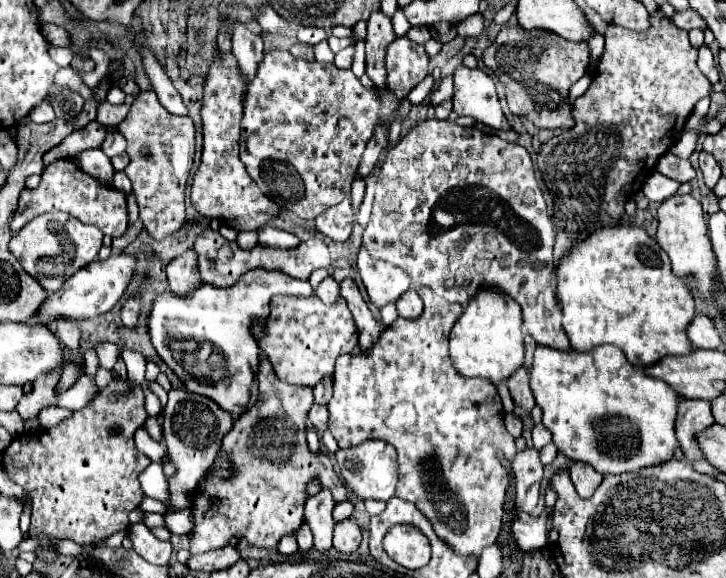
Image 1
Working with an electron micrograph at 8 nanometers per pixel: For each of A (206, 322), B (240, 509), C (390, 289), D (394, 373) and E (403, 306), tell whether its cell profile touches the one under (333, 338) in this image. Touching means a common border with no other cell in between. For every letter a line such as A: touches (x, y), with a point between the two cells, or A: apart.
A: touches (269, 314)
B: touches (282, 379)
C: apart
D: touches (335, 360)
E: apart

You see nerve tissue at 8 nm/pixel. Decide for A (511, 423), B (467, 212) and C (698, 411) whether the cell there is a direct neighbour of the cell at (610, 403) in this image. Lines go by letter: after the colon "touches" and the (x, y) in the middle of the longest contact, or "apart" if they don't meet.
A: apart
B: touches (553, 347)
C: touches (674, 423)

